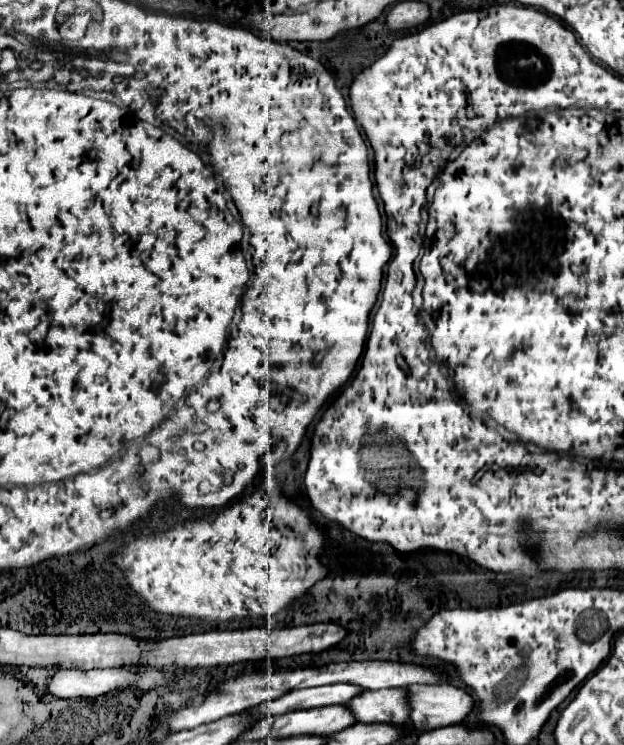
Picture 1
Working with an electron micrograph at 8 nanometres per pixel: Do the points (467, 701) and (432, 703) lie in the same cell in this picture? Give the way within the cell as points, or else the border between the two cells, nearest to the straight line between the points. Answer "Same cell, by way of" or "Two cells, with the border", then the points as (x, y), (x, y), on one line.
Same cell, by way of (456, 706), (437, 700)

